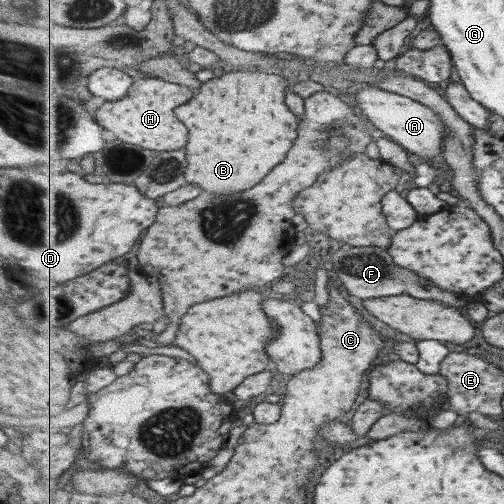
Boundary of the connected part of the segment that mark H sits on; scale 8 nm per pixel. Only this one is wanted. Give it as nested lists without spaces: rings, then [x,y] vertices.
[[[143,77],[133,83],[127,94],[127,100],[105,101],[95,112],[95,119],[101,127],[115,132],[117,138],[125,142],[160,153],[179,150],[187,146],[189,130],[179,117],[175,116],[175,108],[187,104],[194,98],[195,93],[196,91],[191,87],[174,84],[157,77]]]

